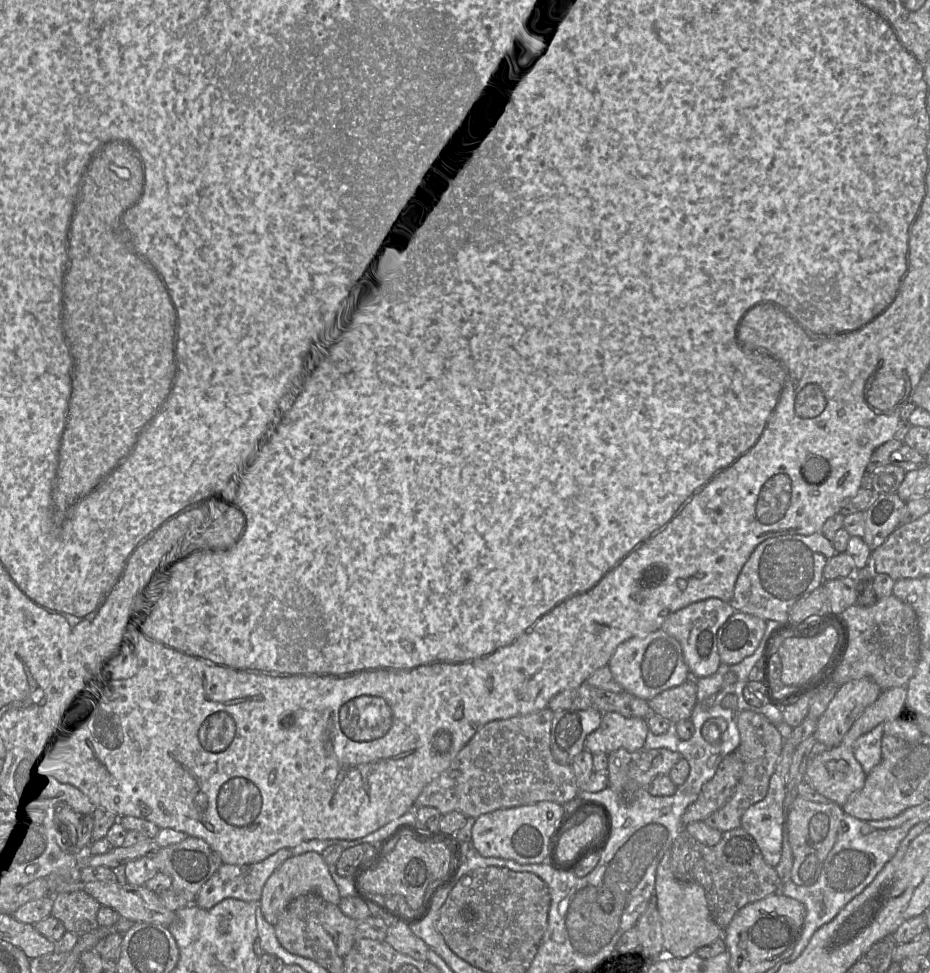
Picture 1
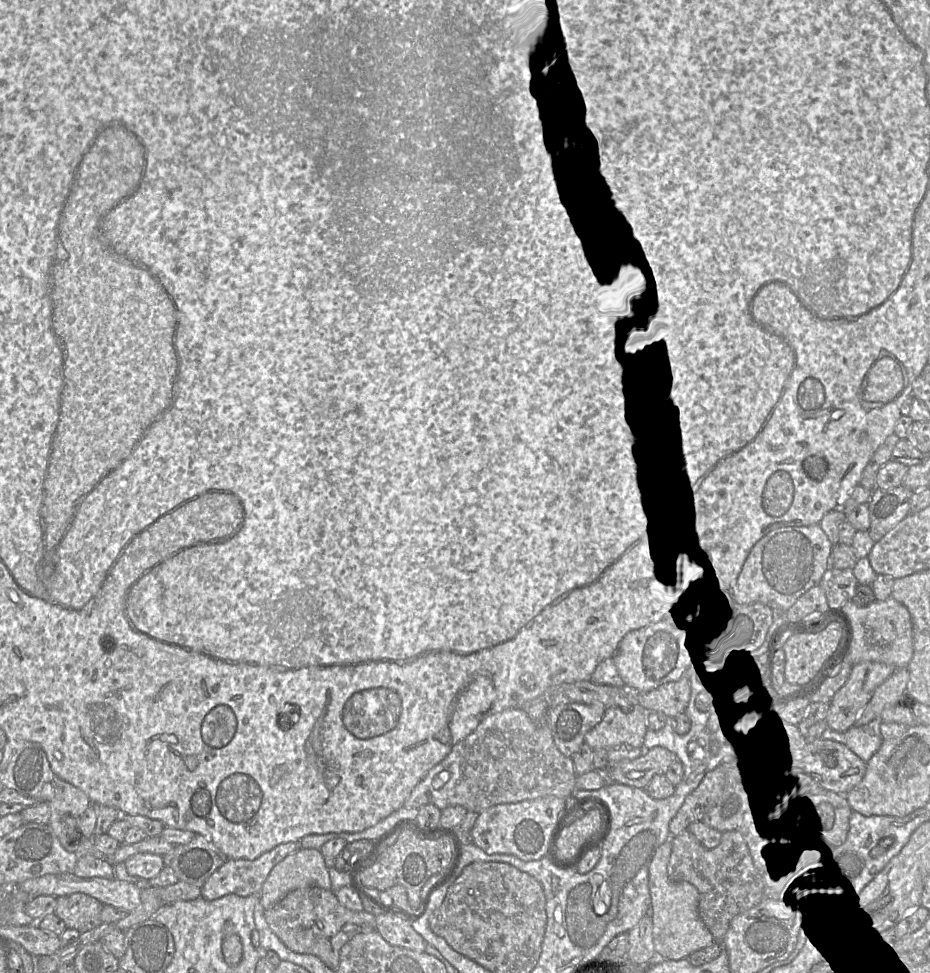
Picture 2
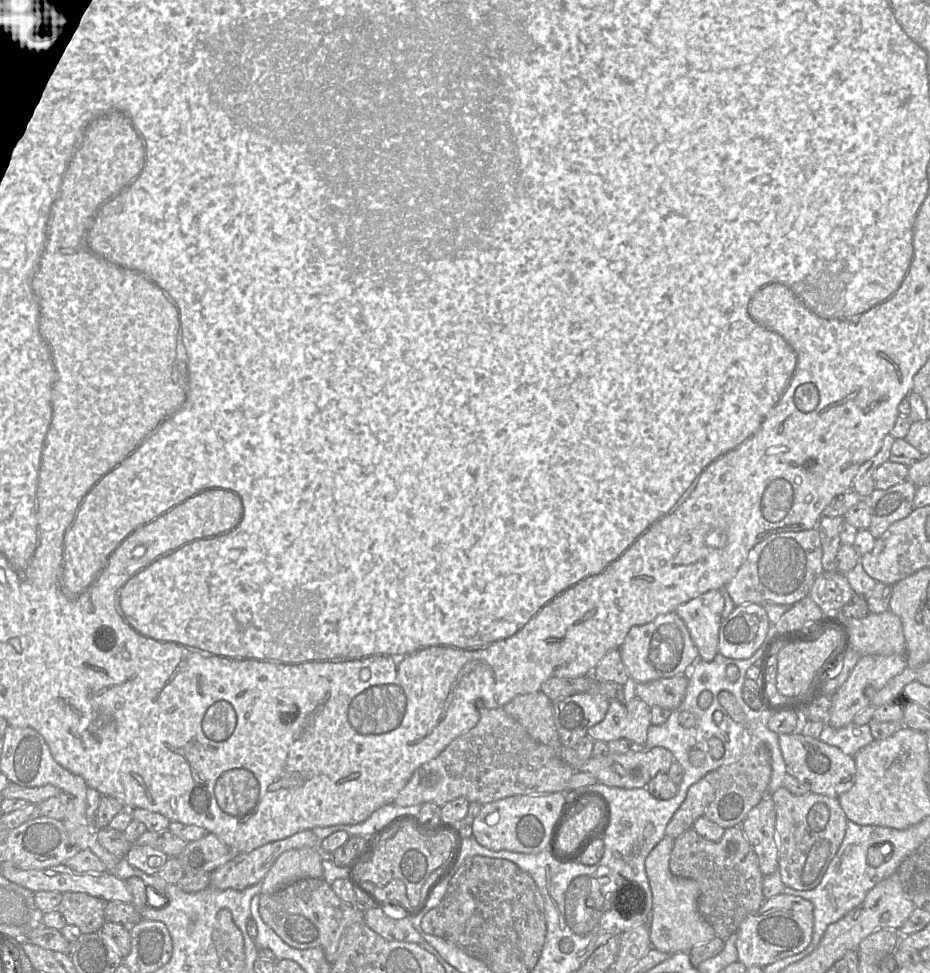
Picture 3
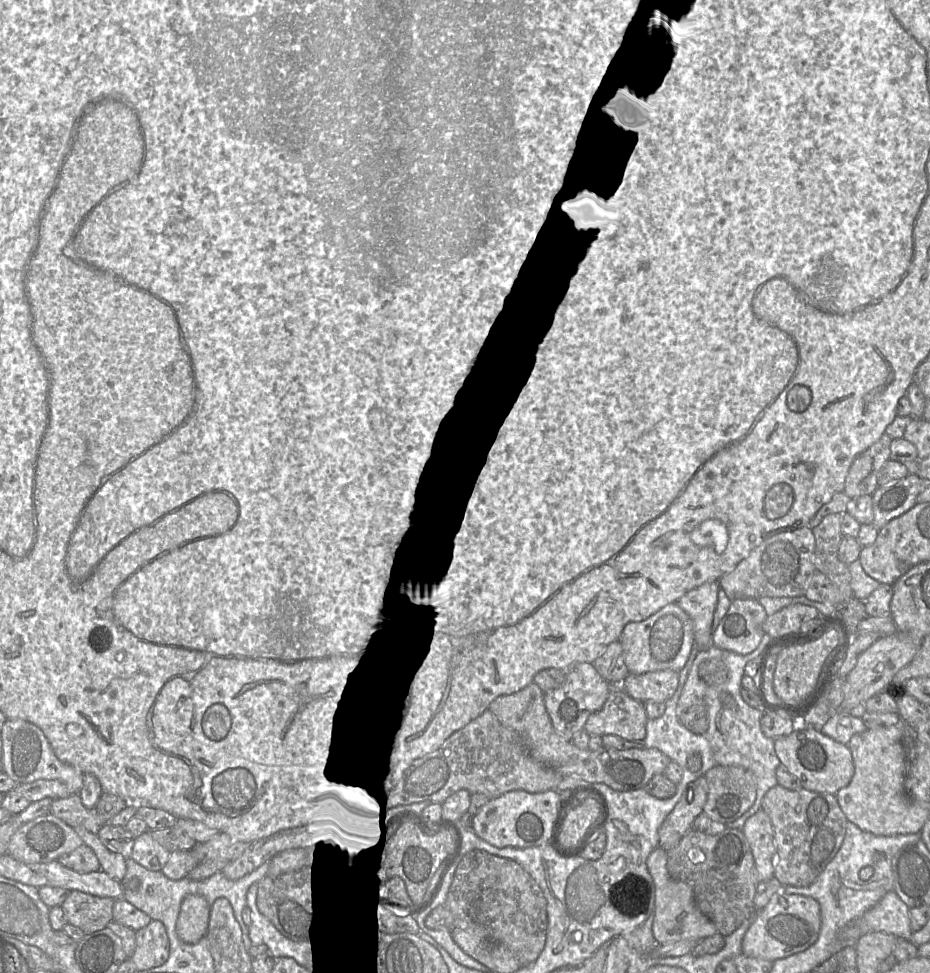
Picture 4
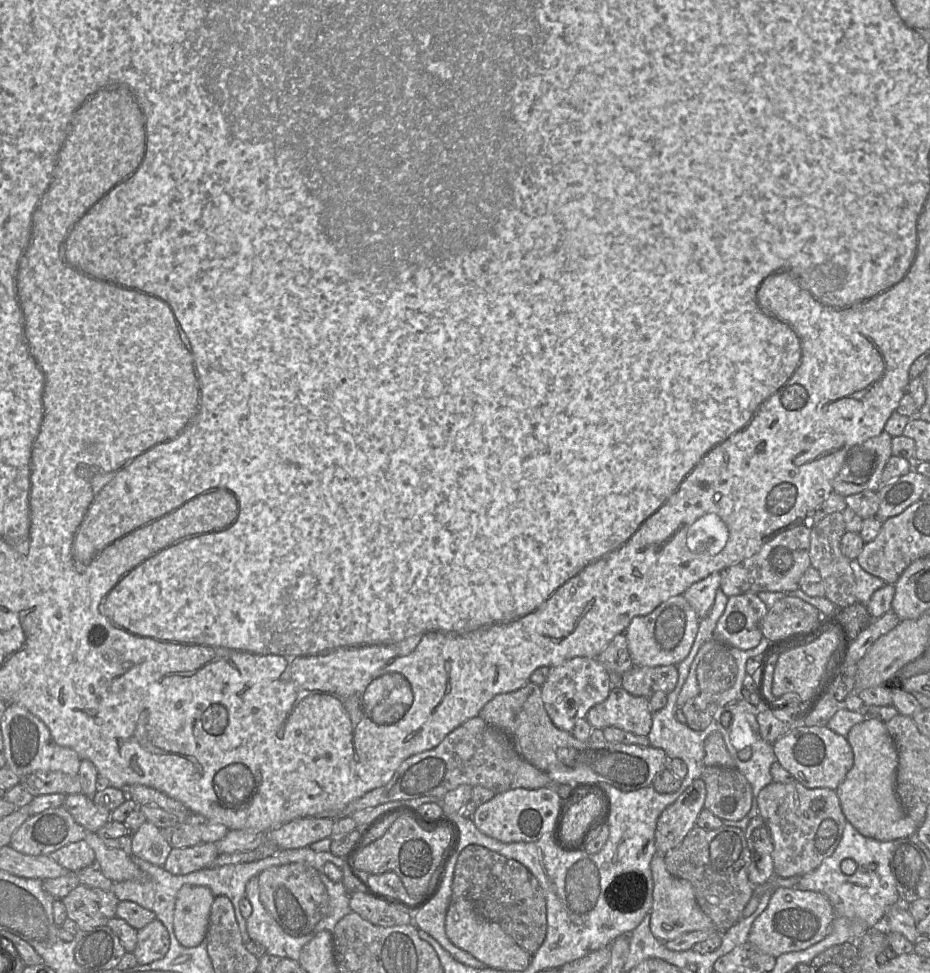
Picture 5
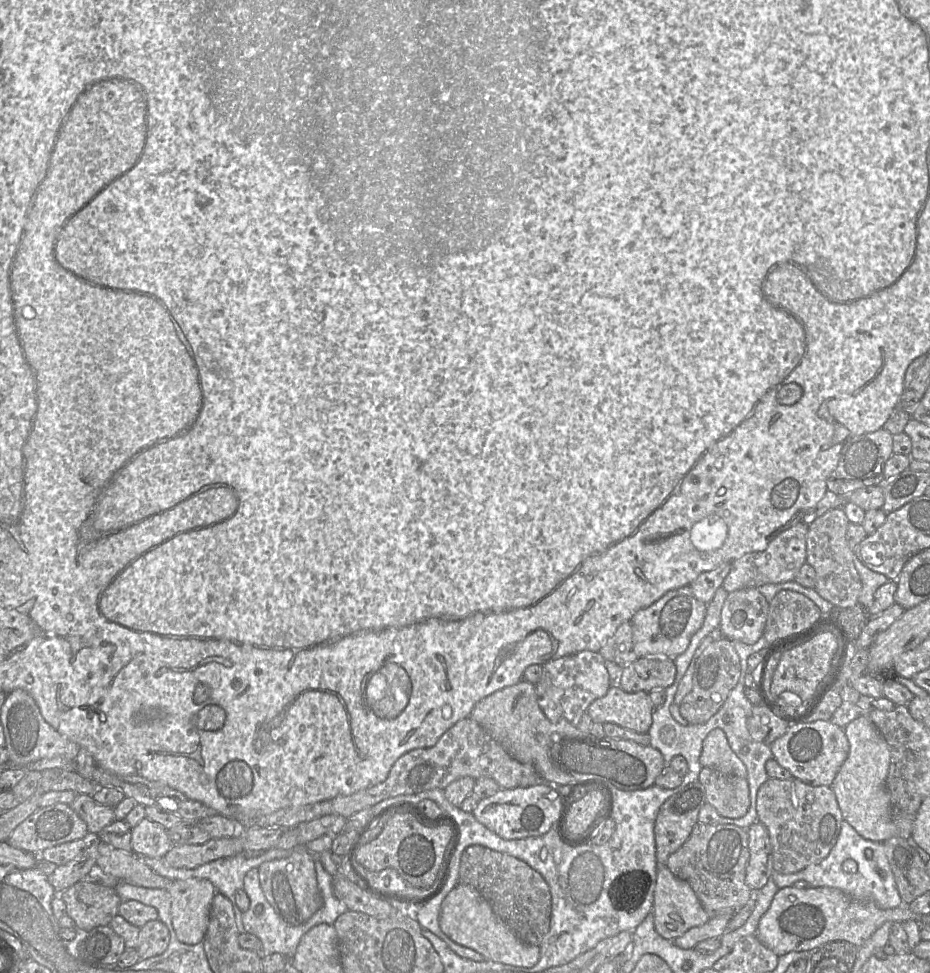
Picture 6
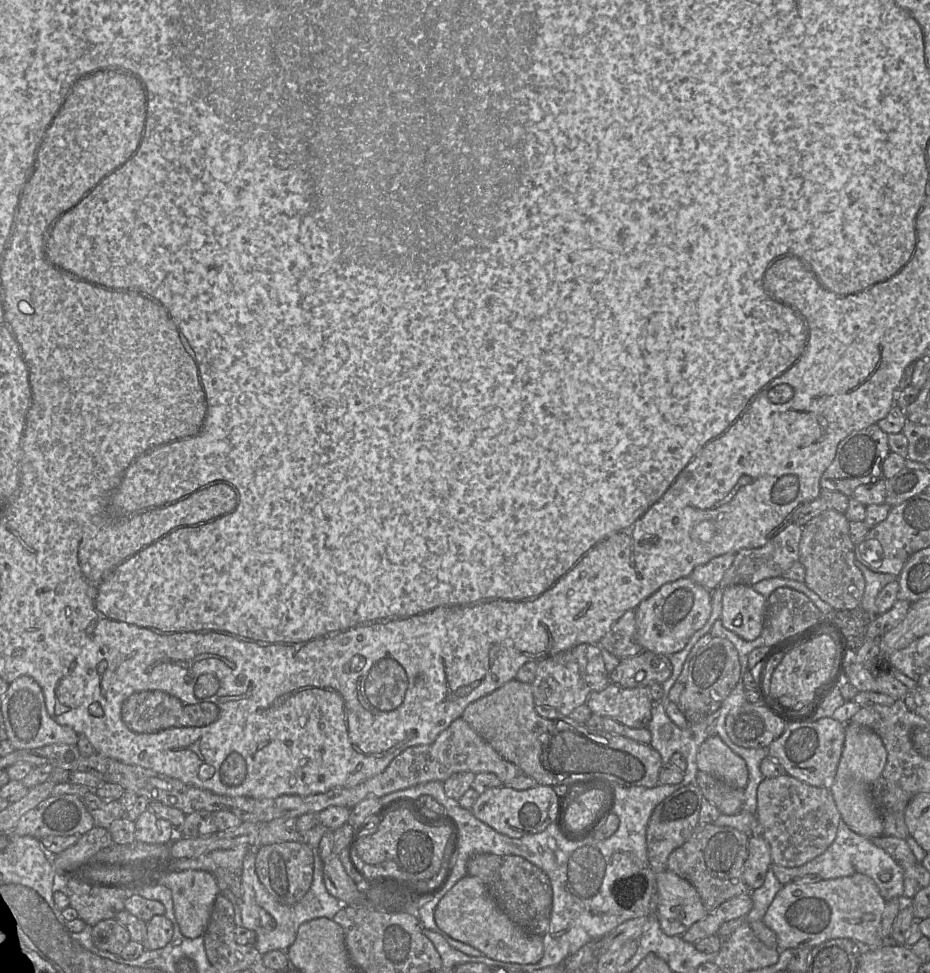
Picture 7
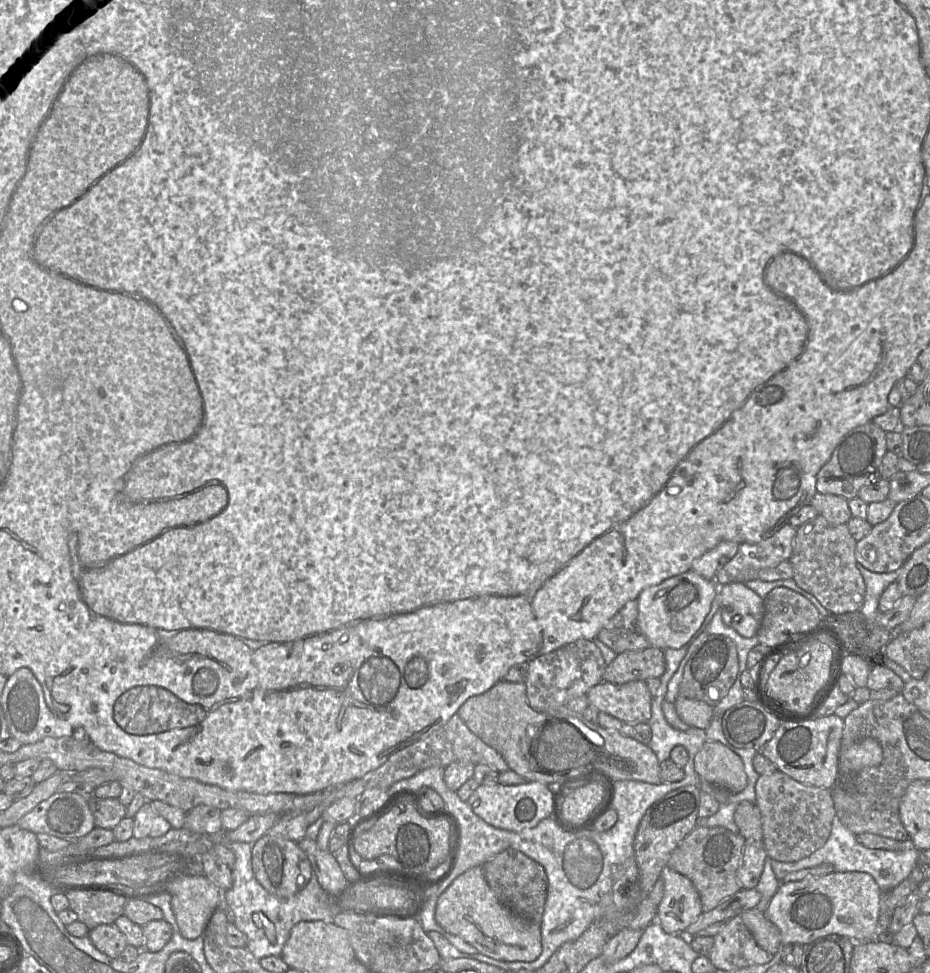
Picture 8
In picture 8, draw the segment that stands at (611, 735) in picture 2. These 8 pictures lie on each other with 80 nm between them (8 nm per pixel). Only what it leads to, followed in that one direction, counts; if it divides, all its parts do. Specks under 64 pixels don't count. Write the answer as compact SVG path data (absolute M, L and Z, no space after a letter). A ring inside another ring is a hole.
M601 681L586 694L588 703L626 723L647 723L651 717L652 696L645 681L624 684Z

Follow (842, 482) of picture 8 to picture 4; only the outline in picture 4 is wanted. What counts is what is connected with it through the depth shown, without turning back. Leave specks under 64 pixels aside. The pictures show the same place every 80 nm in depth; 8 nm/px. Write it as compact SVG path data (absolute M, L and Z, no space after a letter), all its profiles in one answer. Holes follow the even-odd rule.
M884 433L867 450L858 455L851 464L844 493L850 498L872 495L878 487L878 475L886 461L890 460L892 438Z

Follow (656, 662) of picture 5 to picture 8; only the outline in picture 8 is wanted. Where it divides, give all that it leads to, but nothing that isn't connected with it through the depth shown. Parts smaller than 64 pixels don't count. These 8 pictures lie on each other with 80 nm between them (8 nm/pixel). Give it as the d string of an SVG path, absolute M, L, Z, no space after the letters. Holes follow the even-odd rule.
M691 569L645 588L637 598L638 625L650 646L661 650L684 646L702 625L718 591L714 579L706 579Z

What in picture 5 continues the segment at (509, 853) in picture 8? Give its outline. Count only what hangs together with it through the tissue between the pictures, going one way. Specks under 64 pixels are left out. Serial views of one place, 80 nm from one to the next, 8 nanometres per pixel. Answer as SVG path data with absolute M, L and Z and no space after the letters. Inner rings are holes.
M470 844L460 852L454 868L452 897L471 901L483 917L499 924L532 956L546 937L546 899L536 877L520 862L481 845Z

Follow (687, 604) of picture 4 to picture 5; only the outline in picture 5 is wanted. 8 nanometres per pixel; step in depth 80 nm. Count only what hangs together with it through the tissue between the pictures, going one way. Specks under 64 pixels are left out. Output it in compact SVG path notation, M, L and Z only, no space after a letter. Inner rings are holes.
M714 572L692 584L683 593L700 620L706 617L712 608L720 583L721 572Z

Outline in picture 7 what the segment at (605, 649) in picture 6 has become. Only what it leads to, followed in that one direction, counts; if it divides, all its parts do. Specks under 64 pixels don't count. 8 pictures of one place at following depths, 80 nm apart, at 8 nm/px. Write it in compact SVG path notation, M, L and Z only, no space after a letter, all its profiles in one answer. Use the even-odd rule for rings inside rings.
M625 612L601 638L598 645L619 659L640 654L643 651L639 643L636 612Z

